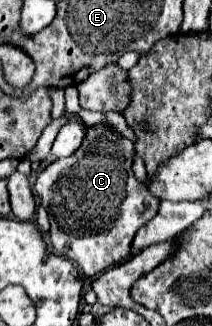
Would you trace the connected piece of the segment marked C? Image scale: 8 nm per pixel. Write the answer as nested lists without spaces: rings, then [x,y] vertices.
[[[91,125],[85,133],[81,149],[77,149],[71,157],[63,157],[53,161],[47,169],[43,169],[35,181],[35,191],[39,195],[41,205],[49,213],[51,223],[51,245],[57,255],[69,259],[85,277],[95,277],[101,271],[117,265],[131,255],[131,241],[141,225],[155,217],[159,209],[159,199],[151,195],[147,185],[139,183],[133,175],[133,157],[135,143],[115,131],[109,125]]]

